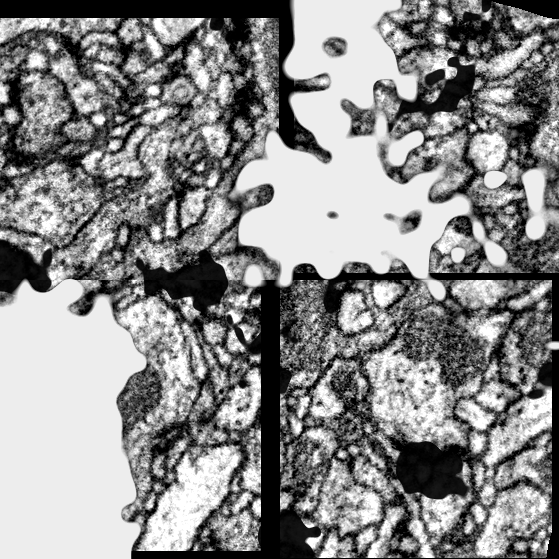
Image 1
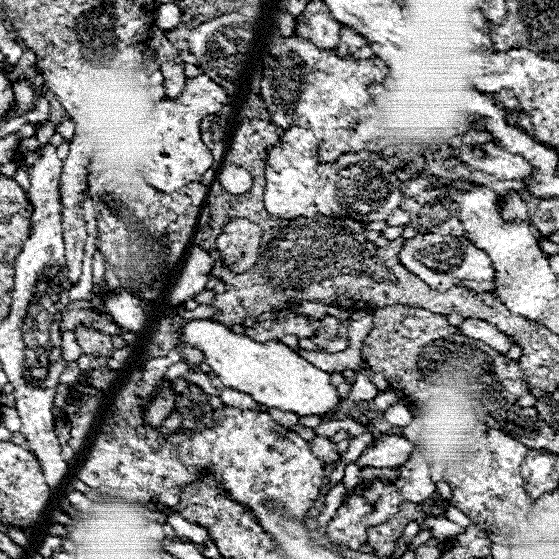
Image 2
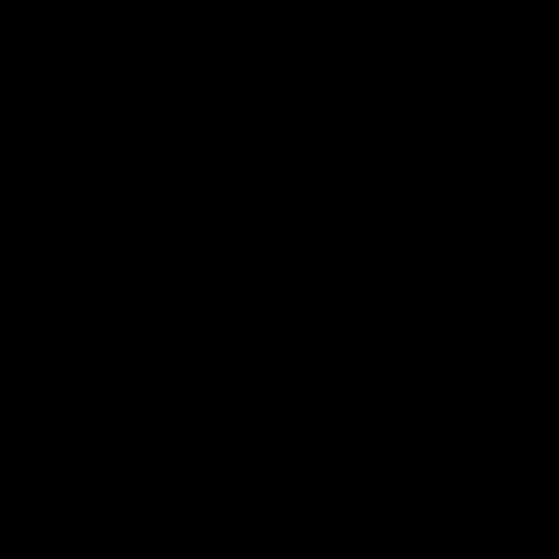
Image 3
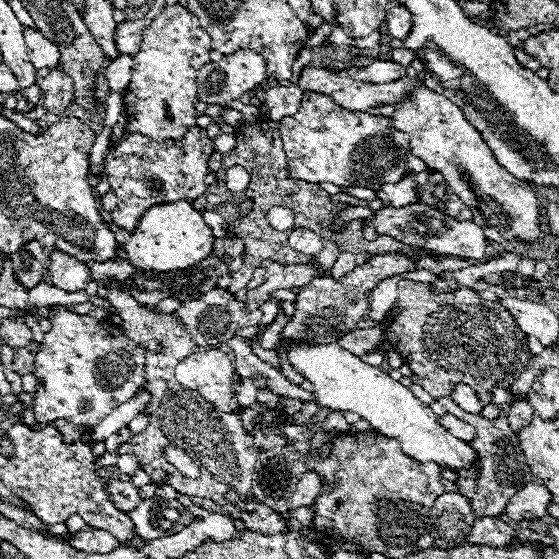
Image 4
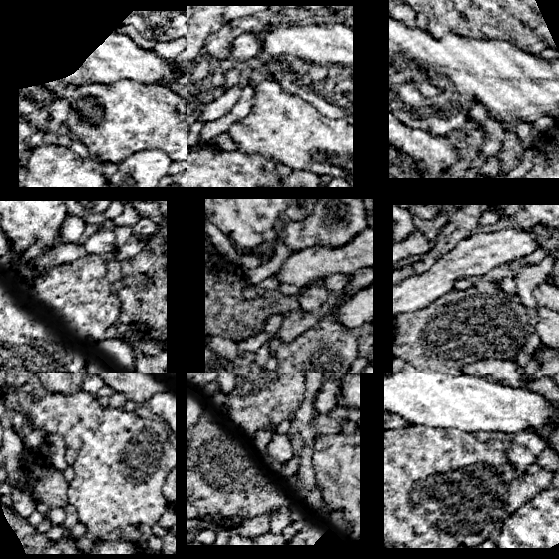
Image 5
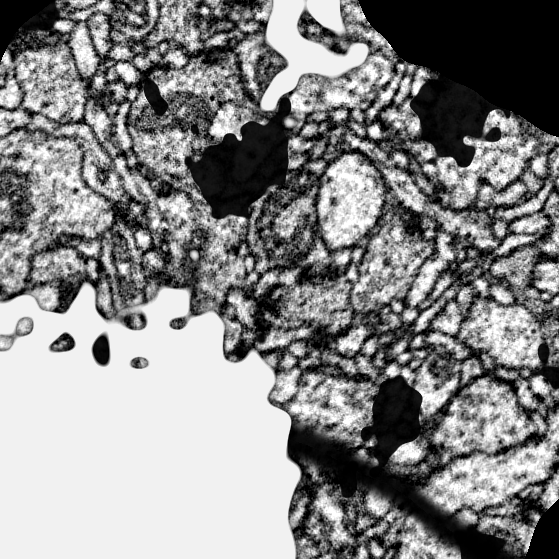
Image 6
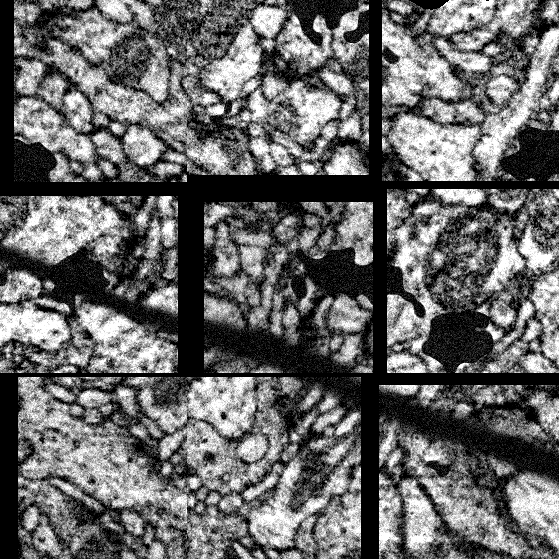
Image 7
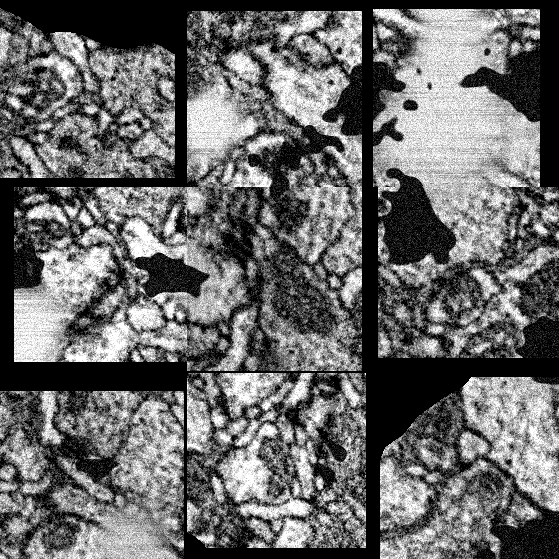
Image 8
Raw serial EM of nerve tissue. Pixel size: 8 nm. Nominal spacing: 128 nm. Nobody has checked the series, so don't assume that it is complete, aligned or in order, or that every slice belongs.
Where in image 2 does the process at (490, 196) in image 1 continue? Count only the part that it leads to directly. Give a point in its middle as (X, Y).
(171, 63)

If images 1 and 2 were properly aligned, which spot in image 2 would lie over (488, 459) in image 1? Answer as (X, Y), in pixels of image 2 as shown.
(395, 24)

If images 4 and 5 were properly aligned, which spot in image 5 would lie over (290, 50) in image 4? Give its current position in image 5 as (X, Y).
(181, 133)

